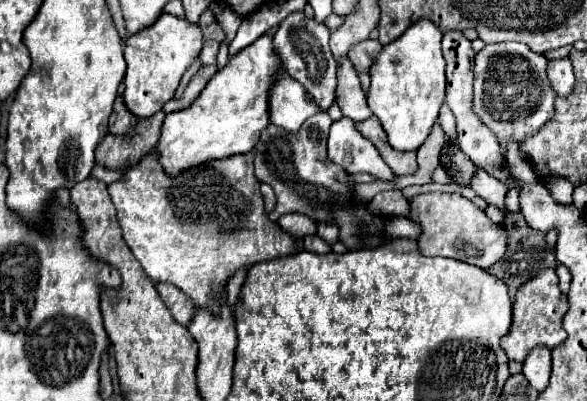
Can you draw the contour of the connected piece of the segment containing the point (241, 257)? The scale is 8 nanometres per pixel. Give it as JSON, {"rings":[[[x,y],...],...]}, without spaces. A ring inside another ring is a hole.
{"rings":[[[154,148],[136,167],[126,169],[120,181],[108,185],[108,191],[118,211],[124,241],[142,263],[144,273],[154,283],[168,279],[168,283],[184,291],[198,307],[210,307],[236,269],[292,253],[292,237],[264,213],[260,181],[254,177],[254,151],[210,161],[178,177],[168,177],[158,163],[158,151]]]}

